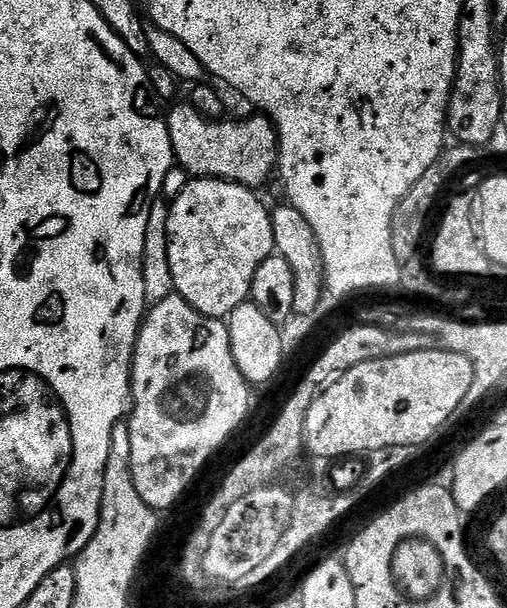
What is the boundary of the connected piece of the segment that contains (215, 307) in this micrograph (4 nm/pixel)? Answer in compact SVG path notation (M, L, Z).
M193 177L178 196L168 204L167 257L171 261L173 290L199 313L212 319L228 320L229 314L249 299L255 269L275 251L275 233L270 208L252 187L231 183L227 179Z

